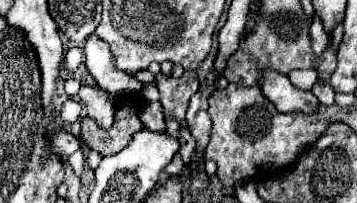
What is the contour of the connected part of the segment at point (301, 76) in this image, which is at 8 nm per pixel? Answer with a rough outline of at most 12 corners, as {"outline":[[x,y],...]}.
{"outline":[[292,70],[290,82],[300,90],[312,90],[318,70]]}

